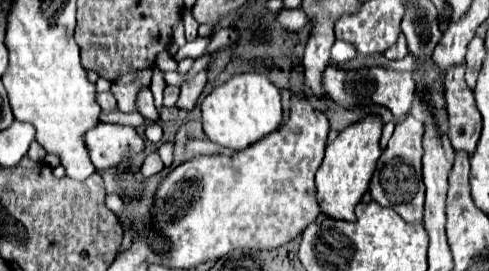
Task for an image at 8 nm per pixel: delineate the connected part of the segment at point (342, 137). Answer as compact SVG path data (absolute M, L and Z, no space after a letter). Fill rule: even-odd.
M366 115L364 119L348 125L338 137L326 147L326 157L316 173L316 191L322 213L332 219L354 221L354 207L368 191L370 177L376 169L376 161L380 157L380 135L382 135L382 119L380 115Z

